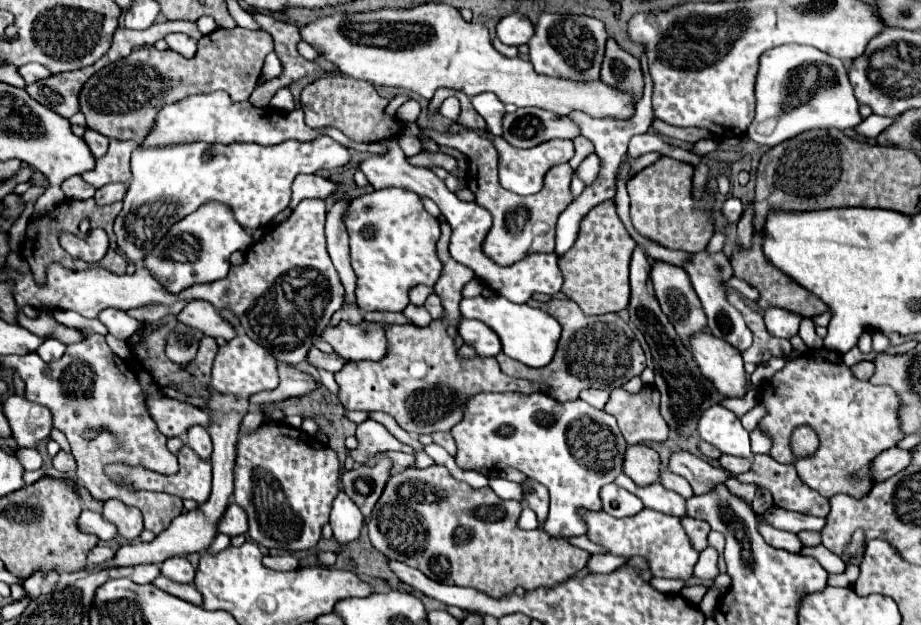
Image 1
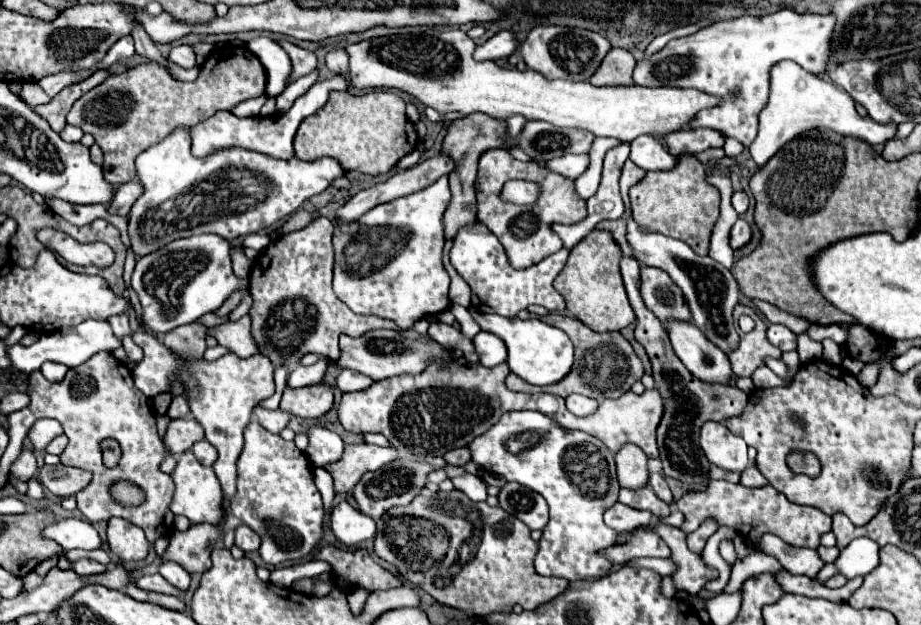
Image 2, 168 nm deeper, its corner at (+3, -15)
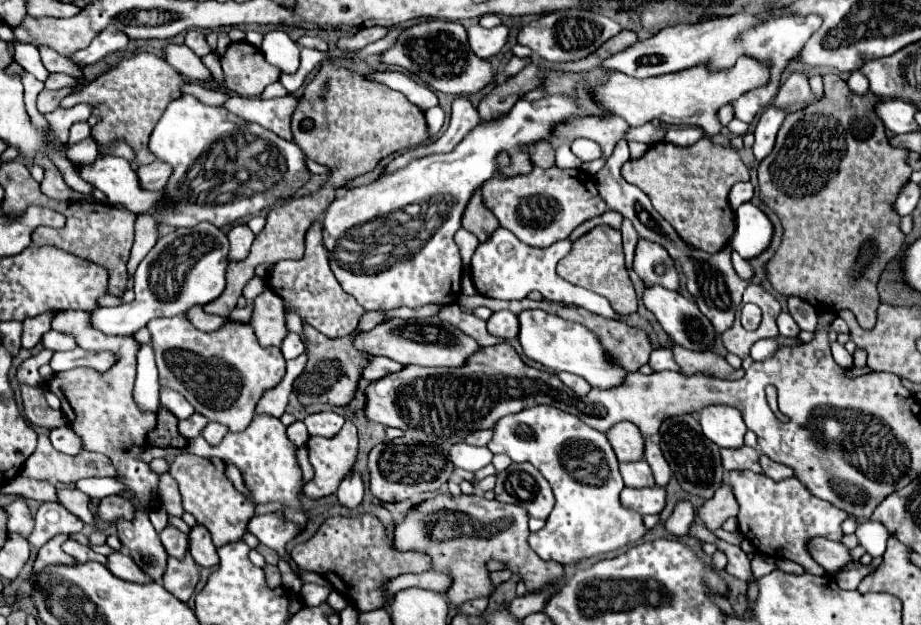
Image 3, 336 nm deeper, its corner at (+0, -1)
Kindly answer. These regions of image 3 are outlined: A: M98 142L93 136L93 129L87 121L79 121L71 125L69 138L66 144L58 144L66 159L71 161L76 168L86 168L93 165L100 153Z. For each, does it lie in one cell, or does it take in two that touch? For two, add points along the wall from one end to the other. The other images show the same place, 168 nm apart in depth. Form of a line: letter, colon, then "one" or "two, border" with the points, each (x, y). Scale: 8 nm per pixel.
A: two, border (92, 135), (78, 140), (64, 153)

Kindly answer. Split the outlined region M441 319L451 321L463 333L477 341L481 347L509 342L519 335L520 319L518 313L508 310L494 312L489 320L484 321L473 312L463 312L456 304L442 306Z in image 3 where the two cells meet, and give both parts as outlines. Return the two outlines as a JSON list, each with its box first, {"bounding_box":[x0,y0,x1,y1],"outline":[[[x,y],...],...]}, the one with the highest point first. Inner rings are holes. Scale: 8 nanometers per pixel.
[{"bounding_box":[439,304,506,347],"outline":[[[456,304],[442,306],[439,313],[441,319],[451,321],[463,333],[477,341],[481,347],[489,347],[506,342],[505,338],[496,337],[487,330],[486,321],[477,317],[473,312],[463,312]]]},{"bounding_box":[486,310,520,342],"outline":[[[508,310],[494,312],[486,321],[487,330],[496,337],[505,338],[506,342],[515,339],[520,331],[520,319],[518,313]]]}]

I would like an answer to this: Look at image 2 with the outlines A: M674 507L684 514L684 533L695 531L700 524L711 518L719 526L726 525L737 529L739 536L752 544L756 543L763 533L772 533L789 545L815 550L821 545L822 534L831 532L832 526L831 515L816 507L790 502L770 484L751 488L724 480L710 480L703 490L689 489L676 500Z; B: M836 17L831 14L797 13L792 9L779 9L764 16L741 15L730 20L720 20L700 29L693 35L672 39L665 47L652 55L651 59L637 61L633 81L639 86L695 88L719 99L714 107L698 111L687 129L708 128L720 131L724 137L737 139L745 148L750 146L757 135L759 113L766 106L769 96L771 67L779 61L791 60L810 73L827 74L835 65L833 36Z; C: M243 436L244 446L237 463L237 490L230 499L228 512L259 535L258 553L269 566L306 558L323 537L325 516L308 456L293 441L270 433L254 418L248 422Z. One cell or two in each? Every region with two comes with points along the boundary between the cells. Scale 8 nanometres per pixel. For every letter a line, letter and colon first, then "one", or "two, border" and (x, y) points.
A: one
B: one
C: one

